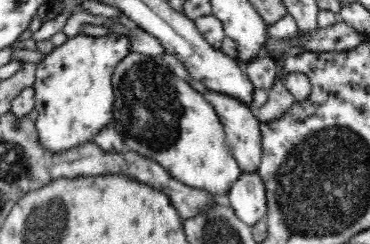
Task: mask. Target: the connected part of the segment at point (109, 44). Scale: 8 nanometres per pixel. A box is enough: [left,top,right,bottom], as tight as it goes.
[34,34,130,152]

